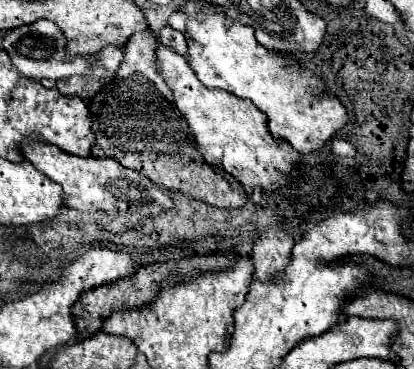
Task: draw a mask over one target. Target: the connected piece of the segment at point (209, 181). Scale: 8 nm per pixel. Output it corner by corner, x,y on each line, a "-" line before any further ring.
152,31
132,35
124,47
124,61
116,77
104,87
104,91
88,101
88,107
94,115
94,157
116,159
122,167
146,175
152,183
164,189
182,191
196,201
204,201
220,209
238,209
246,205
246,189
220,167
204,163
198,153
192,131
174,105
172,91
164,83
160,67
156,65
156,39

